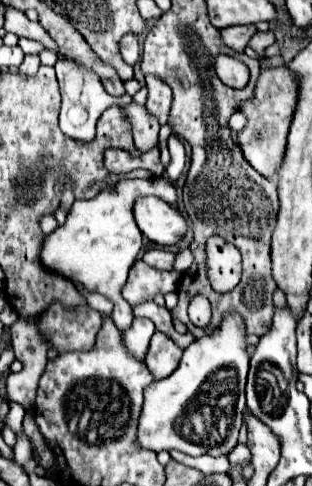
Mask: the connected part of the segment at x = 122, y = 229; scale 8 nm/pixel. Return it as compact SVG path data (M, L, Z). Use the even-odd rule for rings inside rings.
M163 176L147 180L121 180L115 188L107 188L93 200L77 200L67 216L65 226L59 226L53 234L49 234L41 250L43 266L69 278L71 282L83 284L91 292L107 296L113 302L113 322L119 330L129 328L133 322L133 310L121 298L121 288L143 246L143 234L133 218L133 204L141 196L157 196L167 204L175 204L177 190Z

